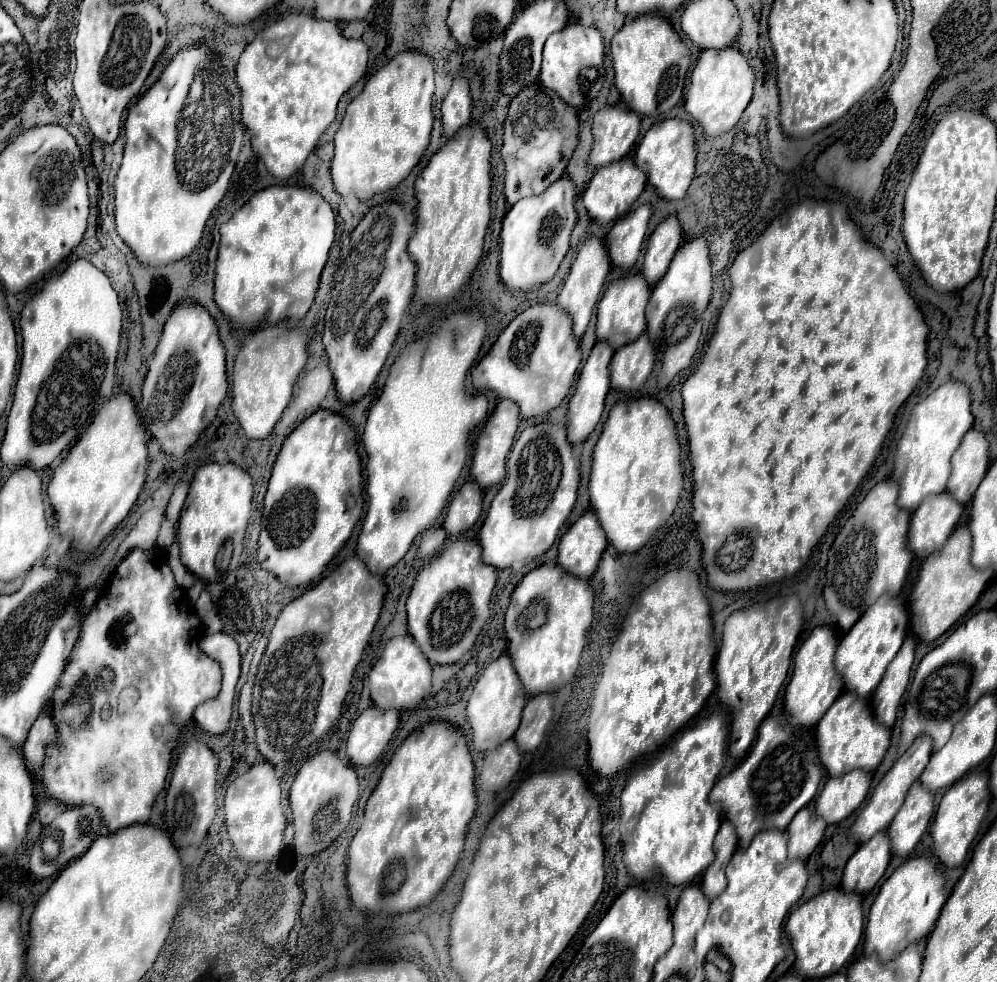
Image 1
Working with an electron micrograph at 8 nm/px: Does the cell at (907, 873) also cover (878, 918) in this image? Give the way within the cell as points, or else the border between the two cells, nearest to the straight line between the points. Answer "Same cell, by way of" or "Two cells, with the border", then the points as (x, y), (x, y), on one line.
Same cell, by way of (882, 900)

